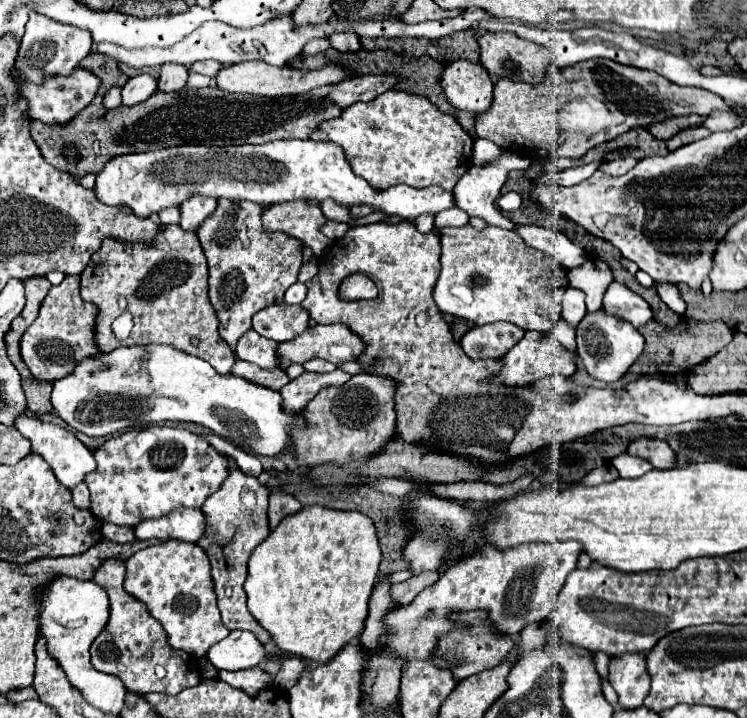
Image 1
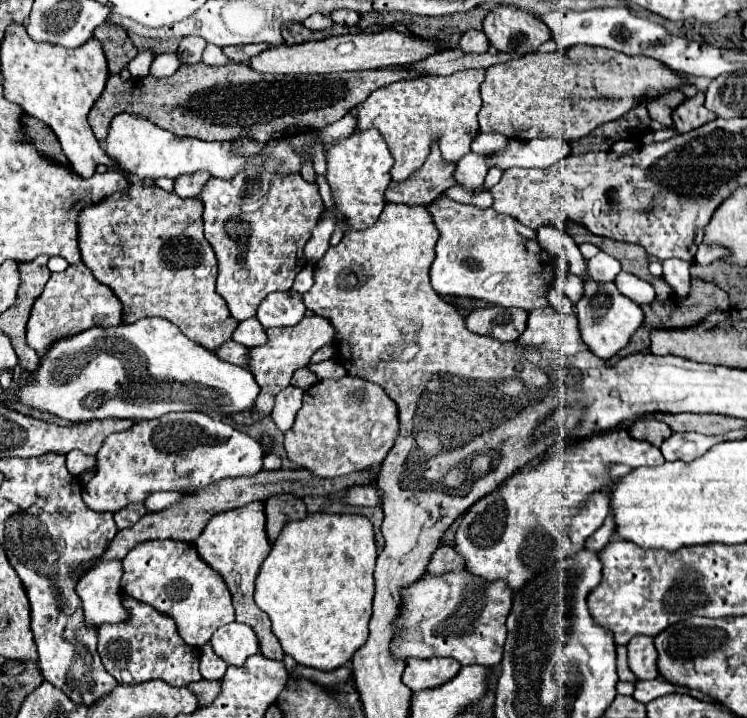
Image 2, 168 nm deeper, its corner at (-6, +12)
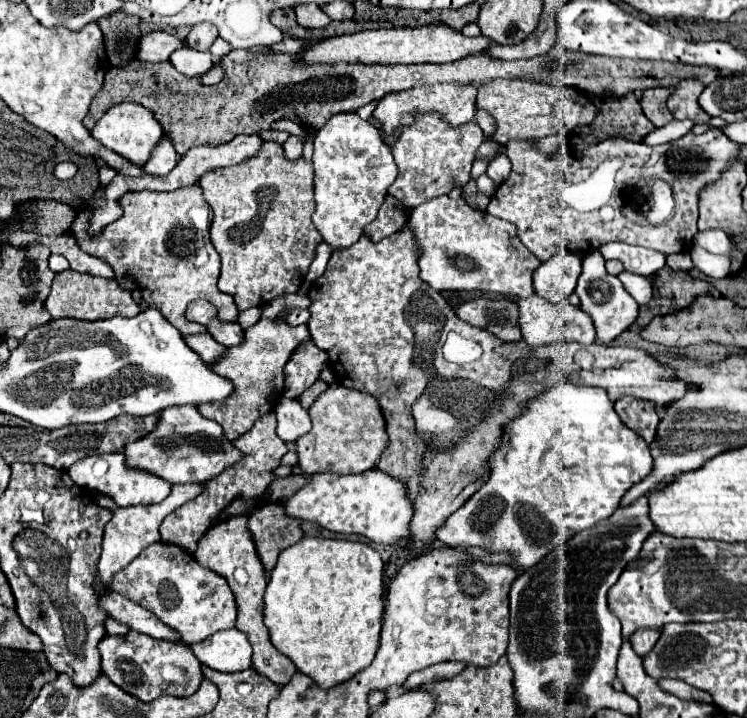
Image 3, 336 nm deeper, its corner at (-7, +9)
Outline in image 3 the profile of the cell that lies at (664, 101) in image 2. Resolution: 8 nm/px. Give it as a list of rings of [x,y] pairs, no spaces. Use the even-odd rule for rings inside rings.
[[[654,87],[654,89],[646,89],[642,93],[642,111],[644,115],[656,125],[656,127],[664,127],[666,123],[670,123],[674,117],[670,115],[668,107],[666,107],[666,99],[670,95],[670,89],[666,87]]]

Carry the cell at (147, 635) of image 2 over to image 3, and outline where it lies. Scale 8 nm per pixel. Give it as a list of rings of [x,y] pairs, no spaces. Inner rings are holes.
[[[130,631],[126,637],[104,637],[98,643],[102,653],[102,673],[110,677],[122,691],[142,701],[154,701],[160,695],[190,697],[202,683],[200,661],[182,643],[160,641],[138,631]]]

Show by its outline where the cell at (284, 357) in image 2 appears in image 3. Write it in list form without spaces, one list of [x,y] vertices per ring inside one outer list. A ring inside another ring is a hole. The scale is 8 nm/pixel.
[[[260,319],[254,327],[246,329],[246,339],[238,347],[228,347],[226,355],[218,363],[210,363],[216,375],[222,375],[234,383],[234,395],[226,403],[202,403],[196,409],[206,417],[222,425],[226,439],[236,439],[246,433],[254,421],[272,411],[284,393],[284,365],[292,357],[294,349],[310,337],[306,325],[290,327],[278,319]]]

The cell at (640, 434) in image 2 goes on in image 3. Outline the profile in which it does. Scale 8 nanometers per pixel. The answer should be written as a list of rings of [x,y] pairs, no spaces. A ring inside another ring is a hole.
[[[624,397],[614,405],[614,409],[630,429],[634,429],[638,435],[644,437],[646,443],[654,441],[656,427],[660,423],[660,415],[654,403],[646,403],[644,399]]]

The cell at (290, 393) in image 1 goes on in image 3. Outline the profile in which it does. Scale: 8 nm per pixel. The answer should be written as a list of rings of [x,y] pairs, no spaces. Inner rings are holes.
[[[282,397],[274,411],[278,417],[278,437],[286,443],[294,443],[298,437],[306,435],[312,427],[308,411],[302,409],[302,405],[294,399]]]

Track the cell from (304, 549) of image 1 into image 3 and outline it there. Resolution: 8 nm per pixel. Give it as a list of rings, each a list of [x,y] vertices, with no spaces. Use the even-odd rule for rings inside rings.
[[[302,537],[296,545],[284,549],[280,553],[280,559],[274,567],[274,571],[270,573],[270,581],[266,587],[266,595],[264,595],[264,625],[268,627],[270,633],[270,641],[272,645],[286,655],[300,673],[308,675],[310,679],[314,679],[314,683],[322,689],[330,689],[336,687],[344,681],[348,681],[350,677],[354,677],[358,671],[362,671],[364,667],[368,667],[368,663],[374,659],[378,645],[380,645],[380,627],[382,627],[382,613],[384,613],[384,563],[380,559],[380,555],[370,547],[370,545],[362,545],[358,541],[340,541],[340,539],[322,539],[322,537]]]

